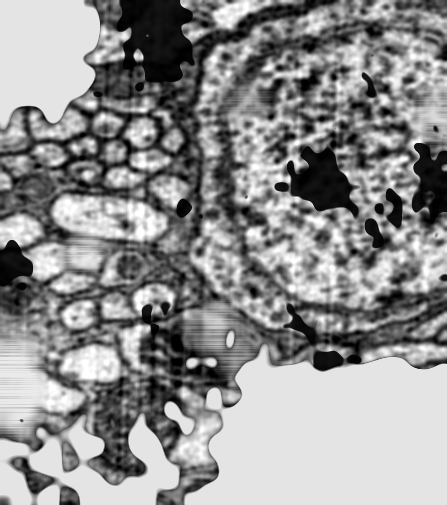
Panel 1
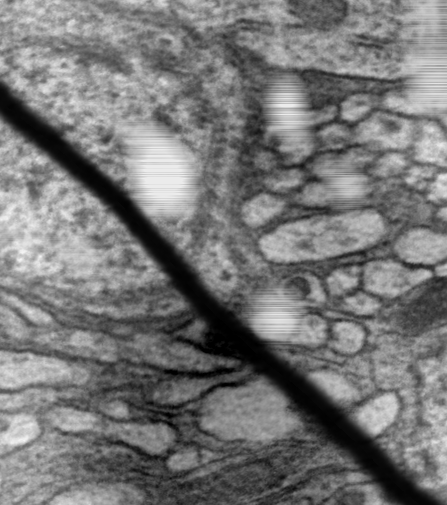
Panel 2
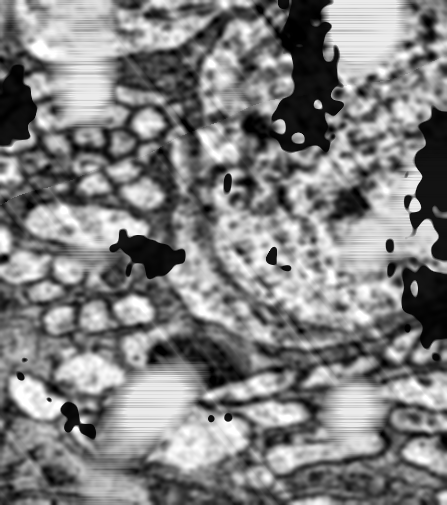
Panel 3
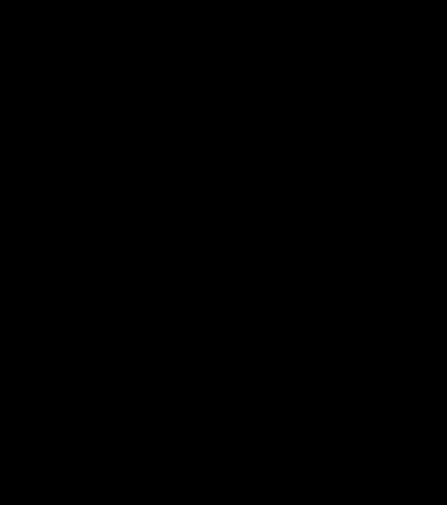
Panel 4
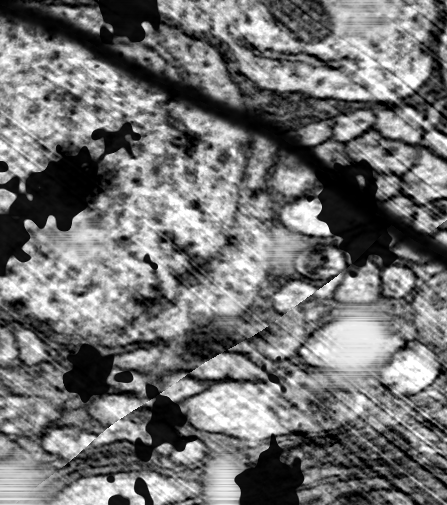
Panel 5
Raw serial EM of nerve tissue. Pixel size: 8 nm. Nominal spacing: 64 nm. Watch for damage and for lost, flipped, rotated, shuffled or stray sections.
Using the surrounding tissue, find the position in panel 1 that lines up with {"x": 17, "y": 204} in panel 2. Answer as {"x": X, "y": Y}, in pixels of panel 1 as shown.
{"x": 446, "y": 223}

